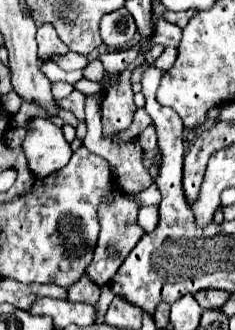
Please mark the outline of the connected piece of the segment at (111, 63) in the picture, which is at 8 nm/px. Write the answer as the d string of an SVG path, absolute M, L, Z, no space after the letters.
M134 45L130 47L128 51L114 51L114 53L106 53L106 55L100 55L98 59L102 61L106 73L110 75L118 75L118 71L124 71L126 65L130 65L134 59L136 59L136 53L138 53L138 47L140 45Z

